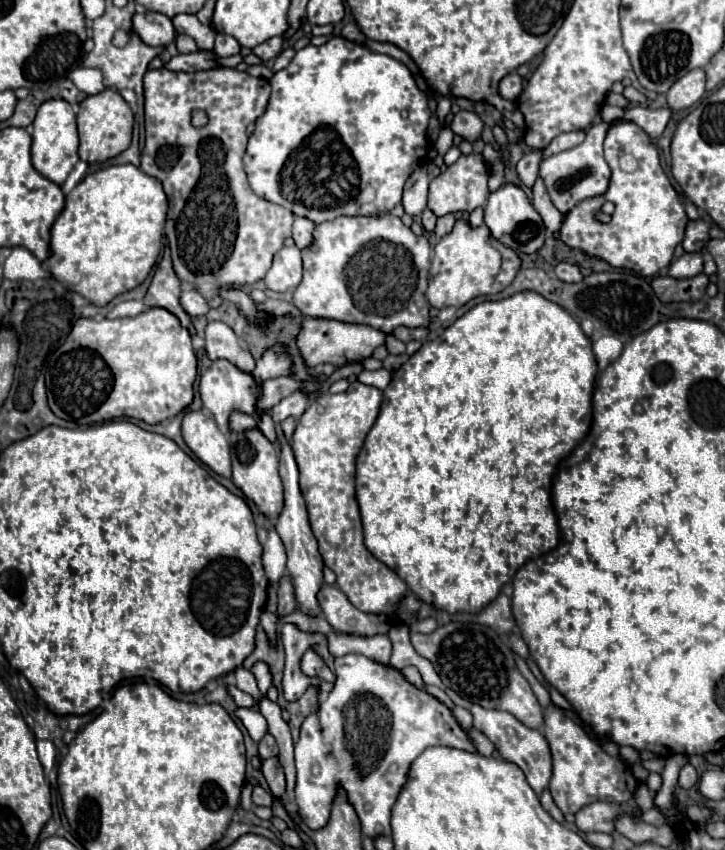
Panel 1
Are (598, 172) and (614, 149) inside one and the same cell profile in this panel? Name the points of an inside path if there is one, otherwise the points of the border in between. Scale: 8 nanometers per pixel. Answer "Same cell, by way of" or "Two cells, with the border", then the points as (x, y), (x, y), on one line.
Two cells, with the border (564, 215), (569, 210), (572, 210), (581, 200), (600, 196), (607, 191), (611, 171), (604, 157), (604, 141), (607, 137), (609, 126)

